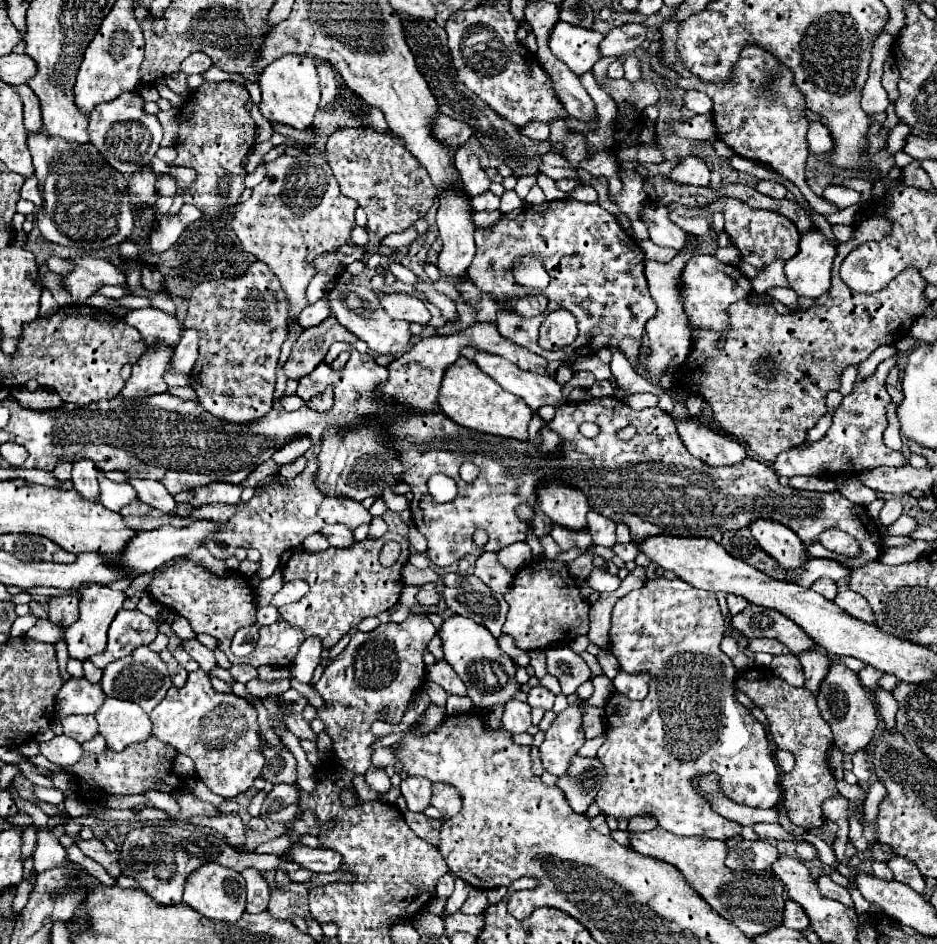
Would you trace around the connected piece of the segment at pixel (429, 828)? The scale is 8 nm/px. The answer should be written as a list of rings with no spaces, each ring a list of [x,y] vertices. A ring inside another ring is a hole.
[[[406,811],[404,819],[408,823],[408,827],[424,841],[430,841],[432,845],[438,843],[440,837],[440,827],[442,827],[442,819],[430,819],[424,813],[414,813],[414,811]]]

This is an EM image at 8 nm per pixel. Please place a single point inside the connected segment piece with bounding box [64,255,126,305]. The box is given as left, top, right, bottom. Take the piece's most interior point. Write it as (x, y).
(91, 273)

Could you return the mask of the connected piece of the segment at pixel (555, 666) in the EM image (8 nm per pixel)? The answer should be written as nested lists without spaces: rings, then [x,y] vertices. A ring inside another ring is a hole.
[[[552,647],[546,649],[548,673],[558,677],[564,695],[572,695],[578,685],[590,679],[590,667],[584,663],[580,655],[576,655],[570,647]]]

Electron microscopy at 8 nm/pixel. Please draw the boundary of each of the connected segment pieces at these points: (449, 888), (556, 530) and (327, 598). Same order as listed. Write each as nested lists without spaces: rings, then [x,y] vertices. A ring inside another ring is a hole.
[[[446,873],[438,879],[438,885],[436,885],[436,895],[438,897],[450,897],[454,891],[454,875],[452,873]]]
[[[554,525],[552,527],[552,537],[560,545],[562,551],[568,551],[572,547],[588,547],[588,545],[592,545],[592,537],[590,537],[590,531],[588,529],[572,531],[568,527]]]
[[[388,531],[380,539],[366,539],[346,549],[328,547],[326,551],[320,553],[296,551],[290,557],[288,565],[284,567],[284,581],[306,579],[310,583],[310,591],[298,603],[280,607],[280,615],[286,623],[302,629],[306,637],[318,635],[322,637],[324,647],[332,647],[340,641],[342,635],[358,627],[362,619],[388,611],[398,603],[400,591],[404,587],[400,569],[408,561],[408,557],[410,557],[408,539],[392,531]],[[388,541],[398,541],[402,545],[402,553],[392,567],[382,567],[378,561],[378,553]]]

